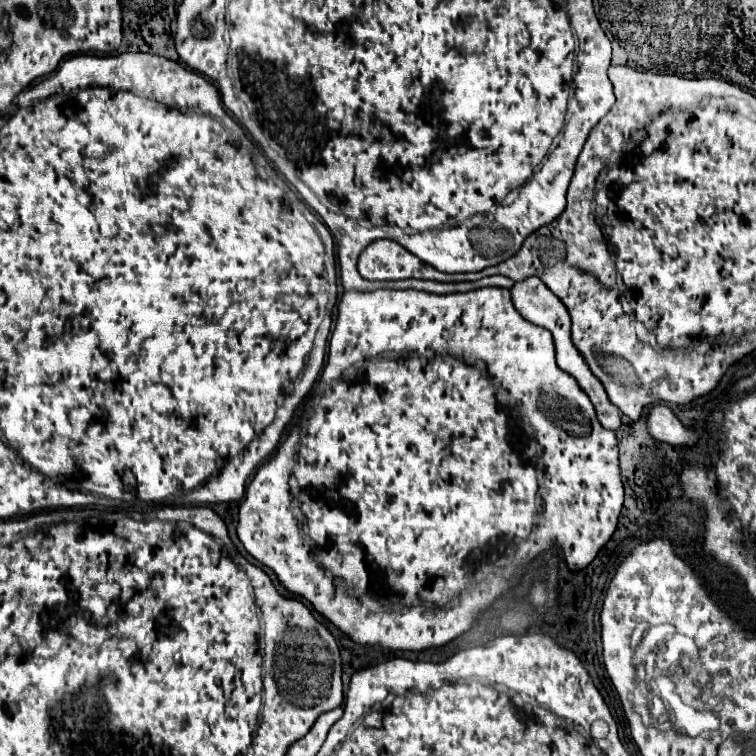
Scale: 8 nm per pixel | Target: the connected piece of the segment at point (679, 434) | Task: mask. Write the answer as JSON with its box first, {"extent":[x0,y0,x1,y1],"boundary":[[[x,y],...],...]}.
{"extent":[646,404,696,446],"boundary":[[[664,404],[650,408],[646,416],[646,426],[648,426],[648,434],[654,440],[674,444],[674,446],[694,446],[696,444],[696,436],[688,432],[682,426],[682,422],[674,416],[674,412],[670,412],[670,408]]]}

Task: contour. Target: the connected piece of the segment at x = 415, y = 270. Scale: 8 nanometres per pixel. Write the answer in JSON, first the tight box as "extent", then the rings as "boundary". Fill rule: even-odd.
{"extent":[358,240,466,282],"boundary":[[[376,240],[358,258],[358,272],[366,280],[426,278],[436,282],[464,282],[466,274],[446,274],[418,260],[404,246],[392,240]]]}

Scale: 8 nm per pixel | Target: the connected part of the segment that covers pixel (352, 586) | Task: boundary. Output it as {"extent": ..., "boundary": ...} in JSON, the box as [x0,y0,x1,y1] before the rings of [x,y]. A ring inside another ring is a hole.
{"extent":[238,288,624,650],"boundary":[[[382,288],[382,290],[374,290],[374,292],[360,292],[360,290],[350,290],[350,292],[344,292],[340,304],[338,304],[338,320],[336,320],[336,328],[332,332],[332,338],[330,338],[330,352],[328,352],[328,364],[324,366],[322,370],[322,376],[312,392],[312,398],[308,400],[308,406],[304,410],[304,416],[306,420],[302,420],[302,424],[294,426],[290,436],[286,438],[286,442],[278,448],[278,452],[274,454],[274,458],[270,462],[266,462],[258,472],[256,476],[252,478],[252,482],[248,484],[248,490],[246,490],[246,500],[240,504],[240,514],[238,514],[238,538],[242,540],[244,548],[264,566],[272,568],[278,576],[278,580],[294,594],[300,594],[304,596],[308,602],[312,602],[312,606],[324,616],[328,618],[334,626],[338,626],[344,634],[348,634],[354,642],[358,644],[380,644],[380,646],[386,646],[390,650],[424,650],[424,648],[432,648],[432,646],[444,646],[446,642],[452,640],[452,636],[460,636],[464,630],[460,628],[460,620],[464,620],[464,616],[458,616],[458,622],[448,622],[448,624],[442,624],[442,626],[414,626],[414,620],[412,616],[396,616],[396,612],[400,612],[404,606],[412,608],[412,606],[420,606],[422,602],[428,602],[428,604],[448,604],[448,600],[464,590],[464,580],[468,580],[468,560],[472,560],[472,576],[476,572],[476,568],[482,564],[488,564],[488,562],[494,562],[500,570],[494,570],[494,574],[502,574],[506,580],[512,580],[514,576],[520,576],[524,566],[536,558],[540,552],[544,552],[546,548],[550,548],[552,544],[558,544],[562,546],[562,554],[564,554],[564,560],[570,568],[586,568],[594,558],[596,554],[600,552],[600,548],[610,540],[610,536],[614,534],[616,530],[616,524],[618,524],[618,516],[620,516],[620,508],[622,508],[622,502],[624,502],[624,486],[622,486],[622,480],[620,480],[620,474],[618,474],[618,444],[616,444],[616,434],[612,430],[606,430],[602,428],[602,424],[596,420],[596,412],[594,412],[594,406],[590,402],[590,398],[582,392],[582,388],[572,380],[572,376],[564,374],[558,364],[556,364],[556,348],[554,348],[554,340],[552,340],[552,334],[546,330],[546,328],[540,328],[528,320],[522,318],[522,314],[514,308],[512,304],[512,298],[510,298],[510,290],[506,288],[480,288],[480,290],[472,290],[472,292],[464,292],[464,294],[430,294],[430,292],[422,292],[422,290],[390,290],[390,288]],[[500,390],[506,390],[508,396],[502,396],[502,400],[506,398],[514,398],[514,404],[518,408],[518,412],[514,410],[512,402],[508,400],[508,406],[506,408],[498,408],[498,398],[496,398],[496,392]],[[520,406],[534,406],[534,424],[532,420],[526,418],[526,412],[522,414],[520,412]],[[290,476],[296,476],[298,478],[298,484],[302,488],[302,494],[300,494],[300,510],[304,512],[304,522],[302,526],[298,526],[298,518],[294,516],[292,512],[292,494],[290,494],[290,486],[288,486],[288,480]],[[482,548],[482,558],[470,558],[470,554],[474,550]],[[378,604],[382,606],[382,610],[378,612],[384,612],[384,616],[372,616],[372,610],[378,608]]]}

